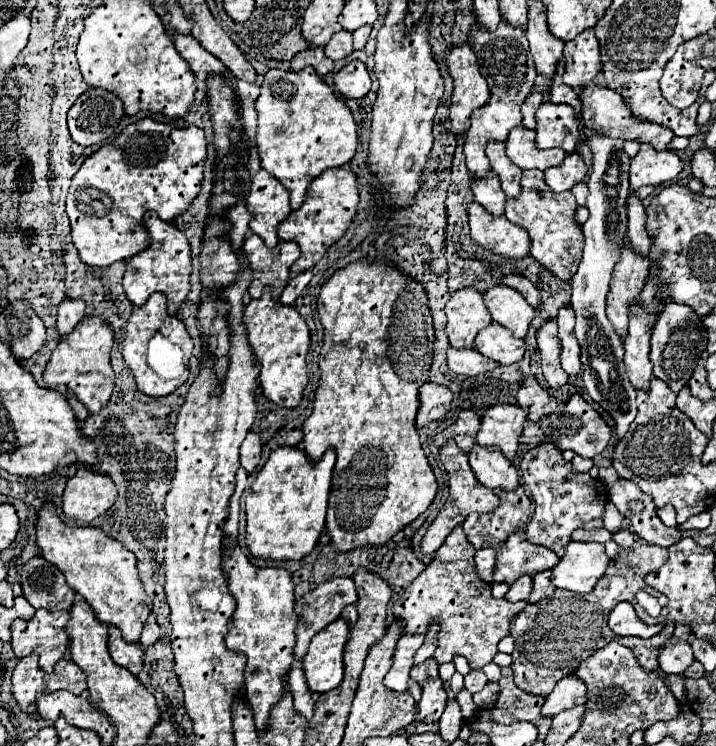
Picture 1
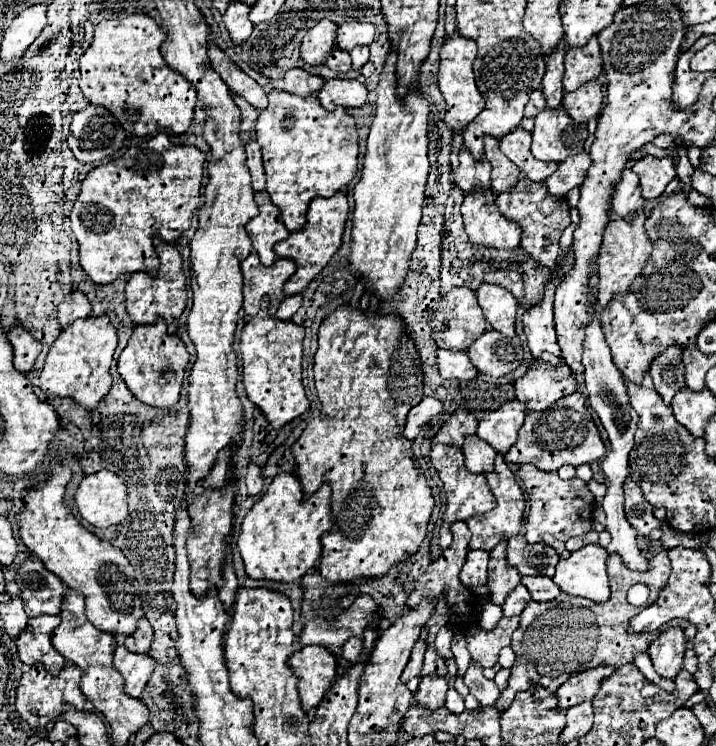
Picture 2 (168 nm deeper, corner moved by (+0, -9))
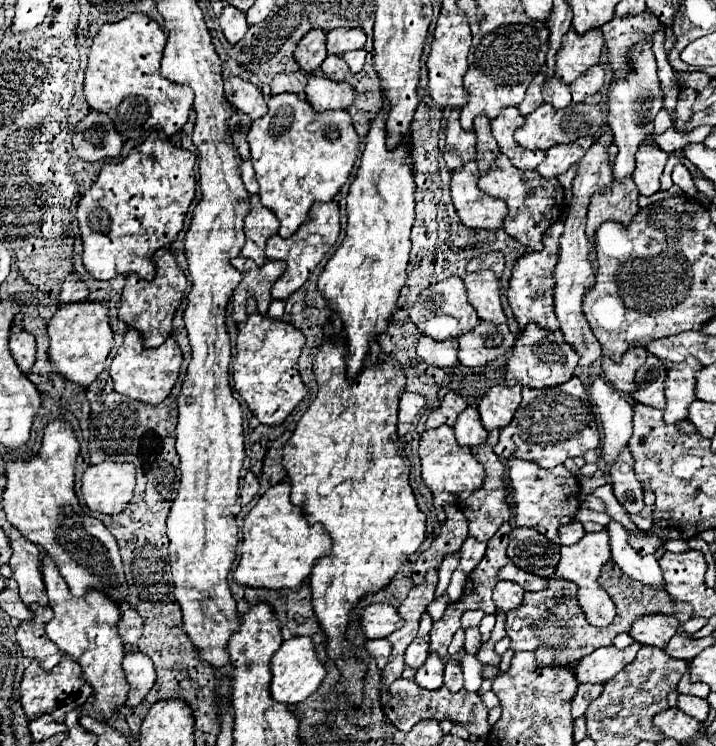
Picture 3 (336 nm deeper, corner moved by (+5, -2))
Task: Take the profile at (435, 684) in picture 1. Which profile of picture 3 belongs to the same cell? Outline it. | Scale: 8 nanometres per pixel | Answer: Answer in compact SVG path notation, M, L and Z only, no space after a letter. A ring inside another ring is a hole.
M428 654L428 660L418 668L414 680L418 686L422 686L426 690L436 690L444 684L442 672L444 672L442 658L438 654Z

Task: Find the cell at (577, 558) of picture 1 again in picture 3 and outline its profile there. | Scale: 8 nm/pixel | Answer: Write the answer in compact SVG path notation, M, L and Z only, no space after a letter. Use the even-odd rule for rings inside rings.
M606 528L600 530L600 532L590 532L590 534L584 534L584 538L580 542L576 542L574 546L562 546L560 548L560 562L558 562L558 568L556 568L556 576L558 578L566 578L566 580L572 580L576 586L578 586L578 604L588 620L588 624L592 626L608 626L612 620L614 620L614 614L616 614L616 606L614 602L610 600L610 596L598 588L598 574L600 574L600 568L610 560L610 538L608 538L608 532Z

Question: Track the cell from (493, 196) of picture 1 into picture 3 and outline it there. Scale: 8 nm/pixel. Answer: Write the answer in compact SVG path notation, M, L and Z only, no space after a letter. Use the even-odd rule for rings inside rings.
M454 108L448 116L446 124L446 146L444 160L448 170L454 170L476 156L476 136L472 130L464 130L460 126L460 110Z

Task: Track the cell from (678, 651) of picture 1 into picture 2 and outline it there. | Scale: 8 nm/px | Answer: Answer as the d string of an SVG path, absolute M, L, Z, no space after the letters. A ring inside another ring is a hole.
M667 629L659 635L655 643L649 647L649 657L653 661L655 671L663 679L675 679L677 673L683 669L687 641L681 629Z

